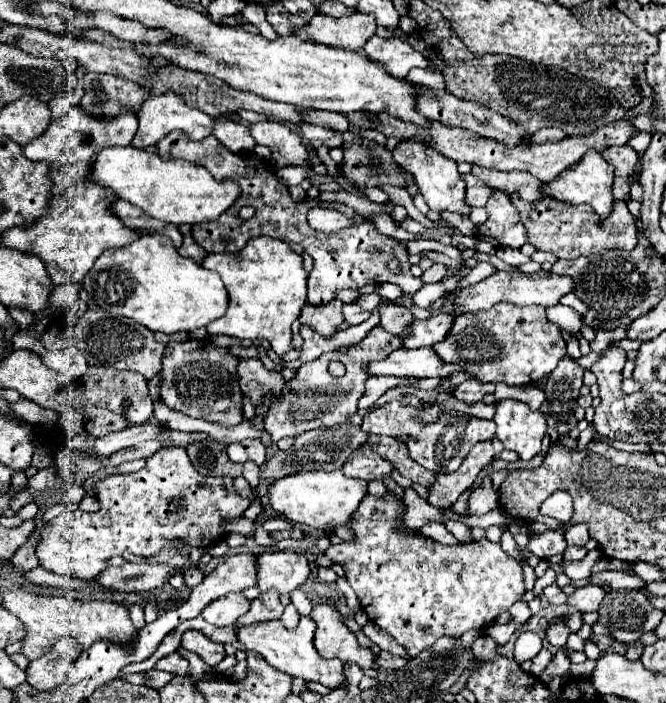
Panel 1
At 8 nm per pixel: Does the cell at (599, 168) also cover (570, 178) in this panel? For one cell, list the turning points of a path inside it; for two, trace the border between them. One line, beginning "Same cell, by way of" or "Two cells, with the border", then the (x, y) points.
Same cell, by way of (593, 174)

